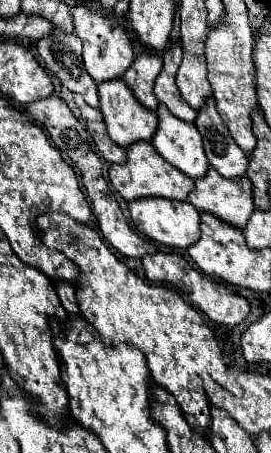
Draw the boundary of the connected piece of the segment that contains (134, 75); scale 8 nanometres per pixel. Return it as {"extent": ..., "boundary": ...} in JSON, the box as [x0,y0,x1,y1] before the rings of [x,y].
{"extent":[123,53,163,111],"boundary":[[[141,53],[135,57],[131,67],[125,71],[123,81],[135,93],[135,97],[151,111],[157,109],[157,99],[153,93],[153,83],[161,73],[163,61],[157,53]]]}

